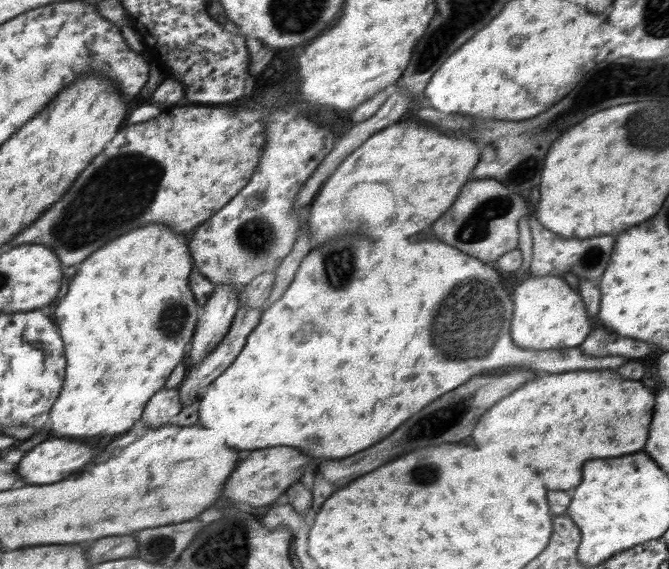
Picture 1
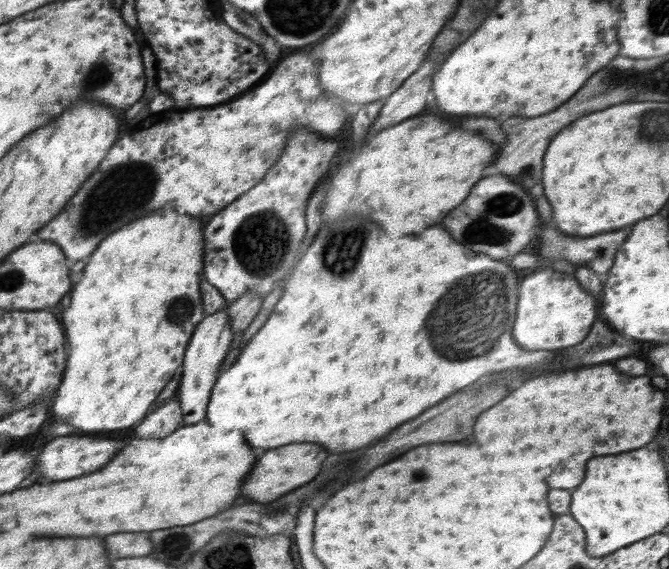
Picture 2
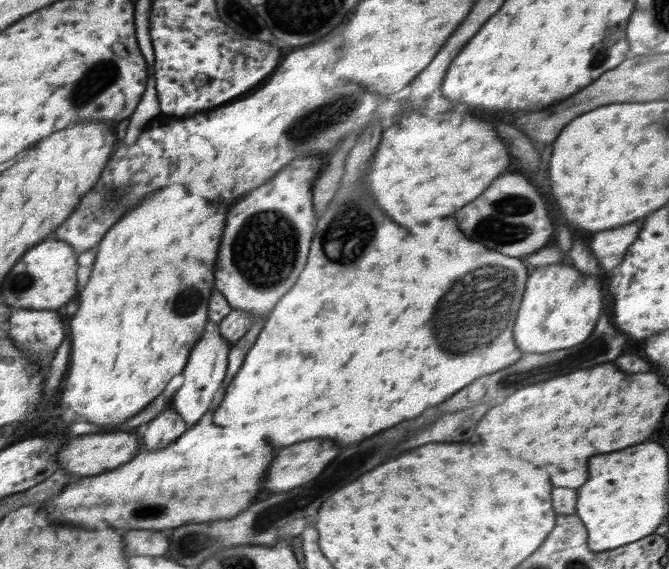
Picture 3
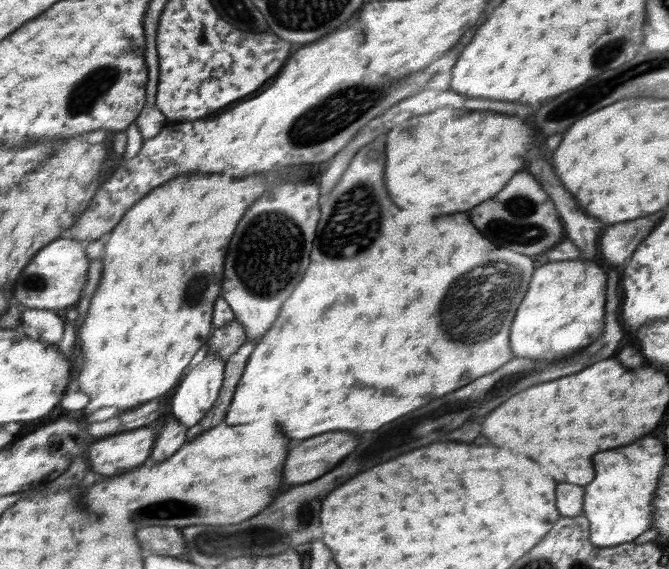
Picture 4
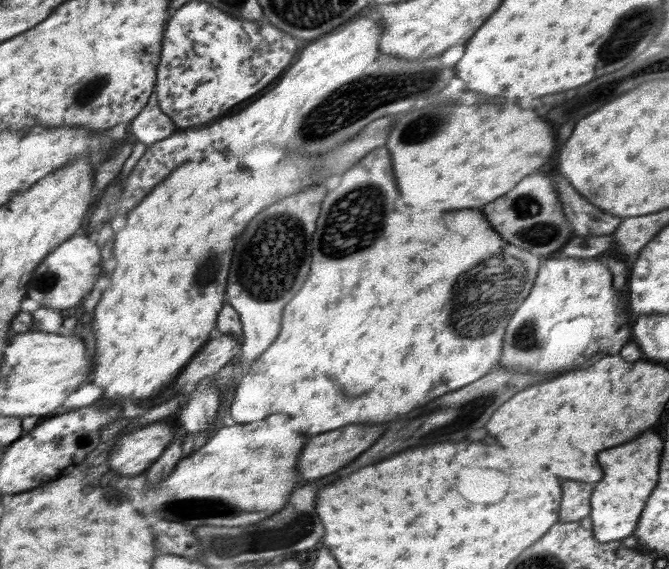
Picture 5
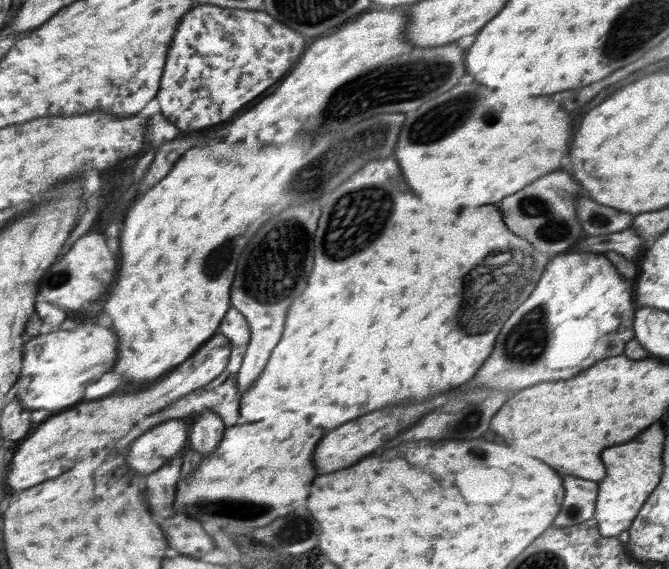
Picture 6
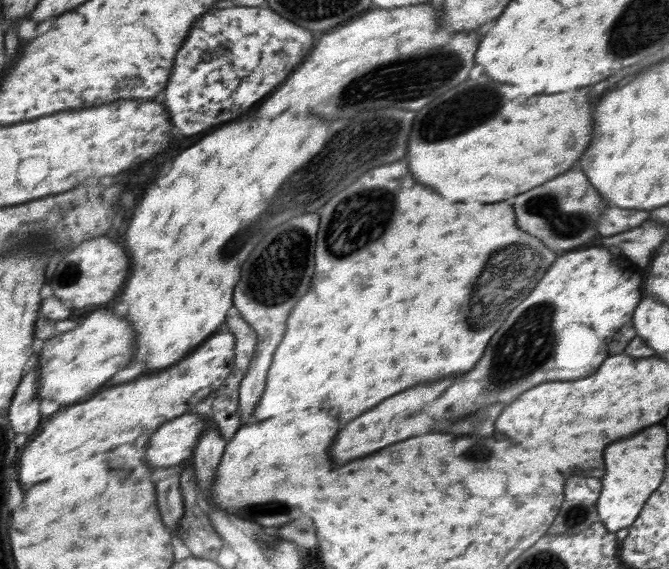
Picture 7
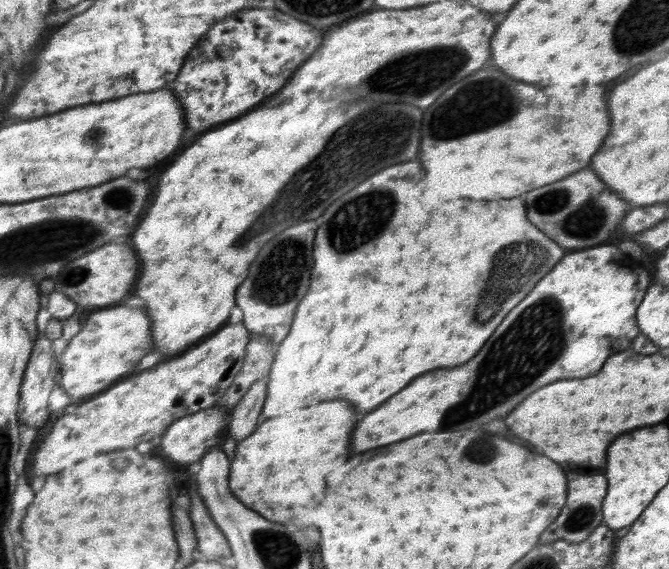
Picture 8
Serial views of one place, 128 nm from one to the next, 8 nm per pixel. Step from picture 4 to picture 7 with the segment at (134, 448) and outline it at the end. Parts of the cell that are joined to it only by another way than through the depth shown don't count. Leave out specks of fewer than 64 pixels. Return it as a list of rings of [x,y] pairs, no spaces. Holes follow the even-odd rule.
[[[186,413],[173,418],[170,422],[165,422],[155,430],[148,442],[146,449],[148,464],[156,466],[156,468],[168,468],[168,466],[176,466],[184,460],[191,461],[197,440],[204,433],[204,429],[206,429],[206,420],[202,418],[201,414],[196,413]]]

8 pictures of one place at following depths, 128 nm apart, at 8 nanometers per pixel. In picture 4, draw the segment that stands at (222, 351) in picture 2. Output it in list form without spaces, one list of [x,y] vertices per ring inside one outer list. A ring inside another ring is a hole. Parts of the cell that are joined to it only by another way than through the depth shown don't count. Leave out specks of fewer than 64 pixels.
[[[207,354],[202,362],[198,363],[186,376],[184,376],[183,382],[180,383],[173,391],[172,402],[167,402],[167,404],[172,404],[172,414],[177,419],[177,421],[186,426],[188,429],[194,427],[206,416],[206,413],[209,411],[209,408],[212,408],[212,405],[218,399],[220,395],[220,389],[223,383],[224,370],[225,370],[225,360],[219,356],[214,356],[213,354]]]

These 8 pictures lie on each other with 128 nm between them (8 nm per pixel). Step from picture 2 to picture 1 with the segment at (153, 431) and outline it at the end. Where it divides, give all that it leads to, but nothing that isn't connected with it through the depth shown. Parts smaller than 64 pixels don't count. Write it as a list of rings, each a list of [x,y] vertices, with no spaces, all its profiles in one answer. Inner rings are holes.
[[[178,386],[161,388],[148,401],[139,423],[147,428],[156,428],[165,424],[173,424],[183,404],[179,398]]]

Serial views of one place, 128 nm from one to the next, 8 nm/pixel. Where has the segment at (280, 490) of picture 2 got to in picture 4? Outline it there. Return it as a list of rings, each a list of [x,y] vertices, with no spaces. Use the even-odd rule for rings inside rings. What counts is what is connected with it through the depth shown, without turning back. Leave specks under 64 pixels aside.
[[[328,432],[304,440],[292,448],[286,458],[286,484],[304,484],[330,472],[356,446],[358,436],[352,432]]]

